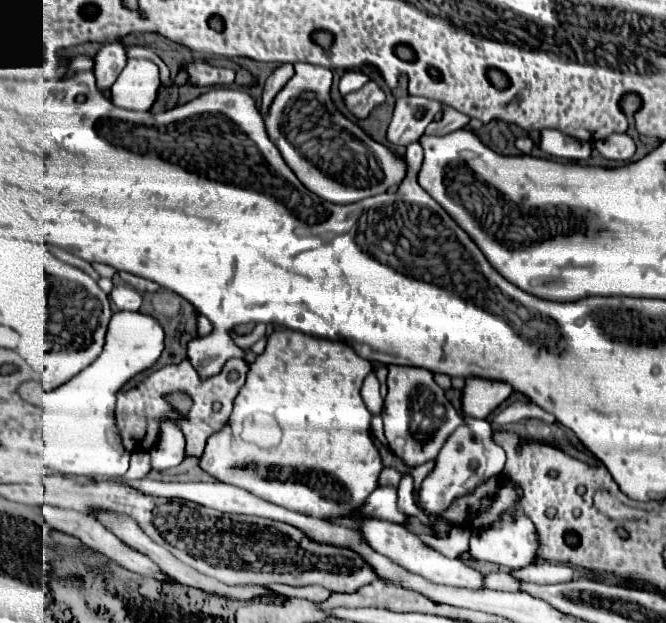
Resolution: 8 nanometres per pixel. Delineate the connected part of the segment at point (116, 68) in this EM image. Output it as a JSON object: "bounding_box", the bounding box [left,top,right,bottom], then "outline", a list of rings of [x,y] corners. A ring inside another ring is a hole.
{"bounding_box":[93,42,125,90],"outline":[[[113,42],[101,46],[101,50],[95,56],[95,68],[93,68],[99,90],[111,88],[123,66],[125,66],[125,48],[121,44]]]}

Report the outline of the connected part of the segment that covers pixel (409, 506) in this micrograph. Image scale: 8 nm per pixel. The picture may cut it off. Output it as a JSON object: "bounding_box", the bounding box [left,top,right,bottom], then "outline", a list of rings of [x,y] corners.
{"bounding_box":[397,476,431,526],"outline":[[[403,476],[399,482],[399,490],[397,490],[397,502],[399,502],[399,510],[407,516],[418,517],[423,524],[431,526],[430,521],[425,514],[417,510],[417,504],[413,500],[413,480],[411,476]]]}

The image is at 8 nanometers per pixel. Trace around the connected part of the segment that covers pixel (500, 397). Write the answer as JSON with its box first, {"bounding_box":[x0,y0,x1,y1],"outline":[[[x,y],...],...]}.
{"bounding_box":[463,378,511,418],"outline":[[[467,378],[463,388],[463,414],[487,418],[511,392],[511,386],[505,382]]]}

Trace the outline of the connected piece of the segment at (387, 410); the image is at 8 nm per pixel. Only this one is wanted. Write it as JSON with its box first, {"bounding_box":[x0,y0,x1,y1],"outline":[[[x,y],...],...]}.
{"bounding_box":[383,366,461,466],"outline":[[[389,366],[389,394],[383,404],[385,438],[391,450],[407,464],[417,466],[435,460],[447,436],[461,424],[461,416],[445,398],[445,392],[435,384],[433,374],[425,368]]]}

